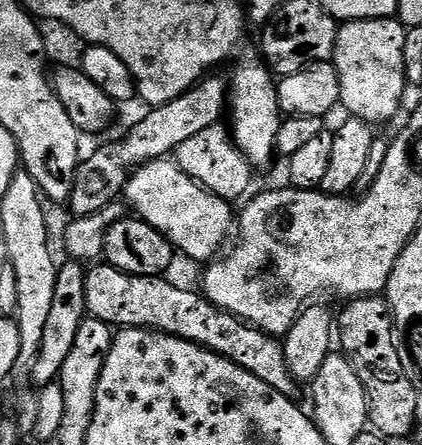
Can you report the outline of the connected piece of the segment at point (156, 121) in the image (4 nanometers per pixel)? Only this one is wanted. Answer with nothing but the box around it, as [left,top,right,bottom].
[70,77,230,217]

